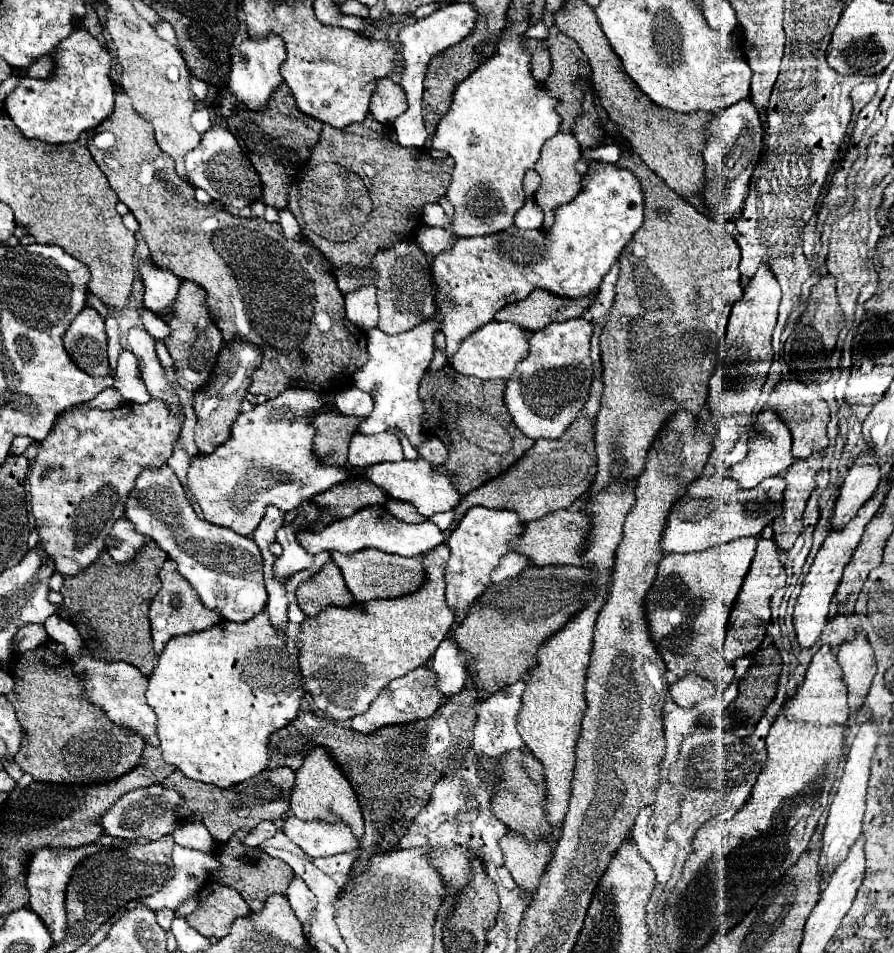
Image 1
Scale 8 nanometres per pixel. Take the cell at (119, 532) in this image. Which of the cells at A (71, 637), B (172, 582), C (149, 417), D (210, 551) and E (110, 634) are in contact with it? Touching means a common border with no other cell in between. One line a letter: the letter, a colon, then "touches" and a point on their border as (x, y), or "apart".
A: apart
B: apart
C: touches (111, 530)
D: touches (135, 528)
E: touches (120, 561)

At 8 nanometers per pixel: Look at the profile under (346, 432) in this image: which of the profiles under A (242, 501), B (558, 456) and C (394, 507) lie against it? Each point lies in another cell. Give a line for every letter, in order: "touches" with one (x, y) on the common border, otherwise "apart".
A: touches (312, 445)
B: apart
C: apart

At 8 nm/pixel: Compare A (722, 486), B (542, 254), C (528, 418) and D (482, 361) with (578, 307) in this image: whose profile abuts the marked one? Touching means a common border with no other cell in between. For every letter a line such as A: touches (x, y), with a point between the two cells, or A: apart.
A: apart
B: touches (542, 290)
C: touches (555, 322)
D: touches (513, 323)

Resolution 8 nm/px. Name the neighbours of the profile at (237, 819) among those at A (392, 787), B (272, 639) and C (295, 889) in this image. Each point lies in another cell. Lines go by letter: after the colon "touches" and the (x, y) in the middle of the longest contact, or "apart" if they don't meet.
A: touches (282, 766)
B: touches (217, 785)
C: apart

